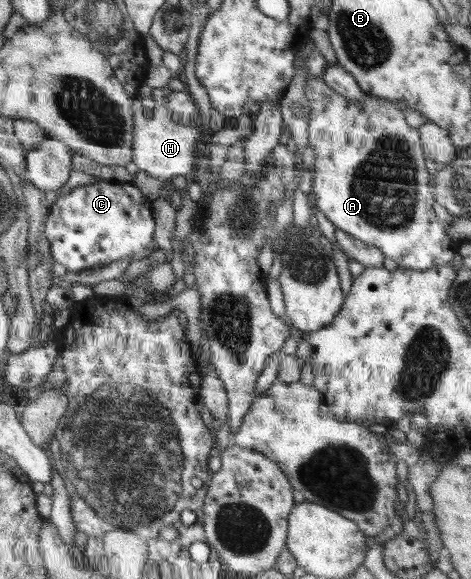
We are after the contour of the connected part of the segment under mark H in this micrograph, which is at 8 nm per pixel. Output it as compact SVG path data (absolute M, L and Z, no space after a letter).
M140 98L133 101L133 119L136 120L133 132L133 164L138 170L161 181L173 179L175 176L185 175L193 170L193 146L199 140L197 128L191 125L181 125L172 120L172 112L165 105L157 105L151 118L145 116L145 108Z

